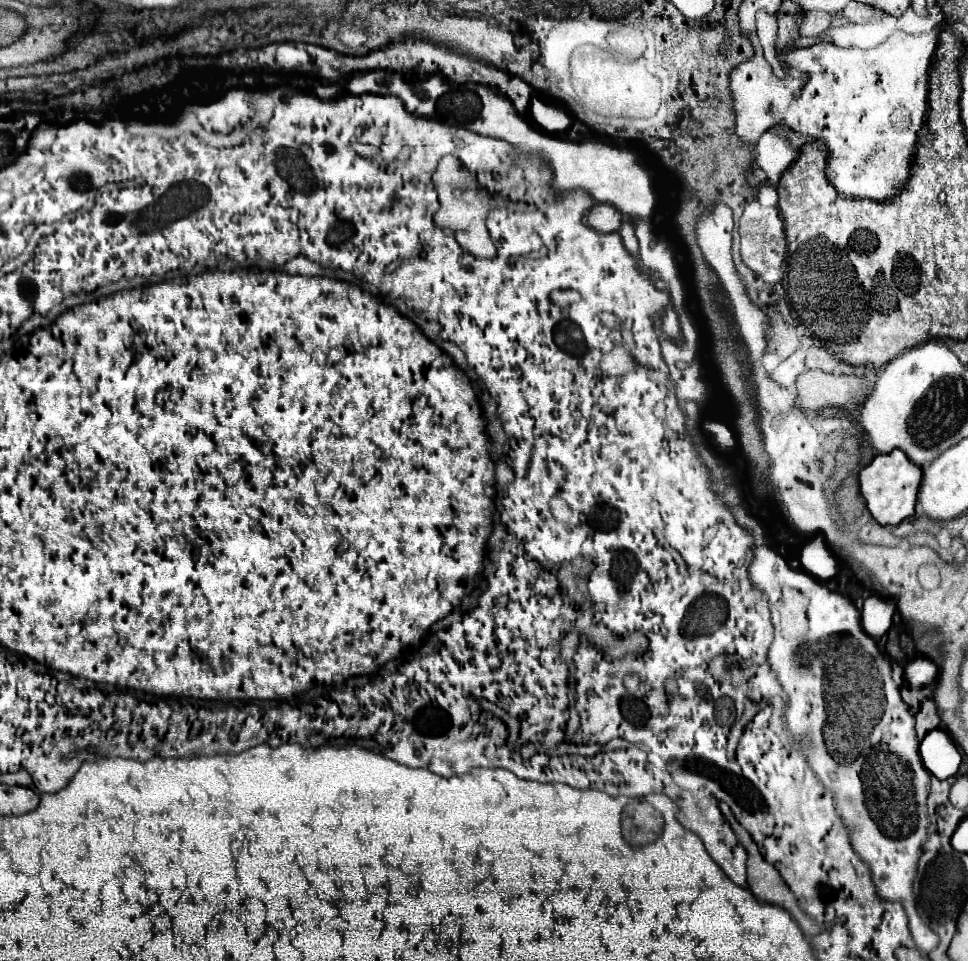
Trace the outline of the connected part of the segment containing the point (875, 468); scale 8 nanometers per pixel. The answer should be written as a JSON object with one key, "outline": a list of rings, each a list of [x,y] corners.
{"outline":[[[894,450],[890,454],[878,454],[858,476],[860,484],[860,494],[866,502],[866,508],[870,516],[886,526],[896,526],[904,518],[914,514],[916,506],[916,488],[920,488],[920,478],[922,478],[922,468],[912,464],[902,450]]]}

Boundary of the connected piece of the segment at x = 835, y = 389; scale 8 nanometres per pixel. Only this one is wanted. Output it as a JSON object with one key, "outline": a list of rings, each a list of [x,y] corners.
{"outline":[[[808,370],[804,374],[798,376],[796,380],[796,406],[800,410],[822,410],[822,408],[840,408],[846,402],[856,402],[858,406],[864,402],[866,394],[872,390],[872,382],[864,380],[864,378],[856,378],[856,376],[834,376],[834,374],[826,374],[822,370]]]}

